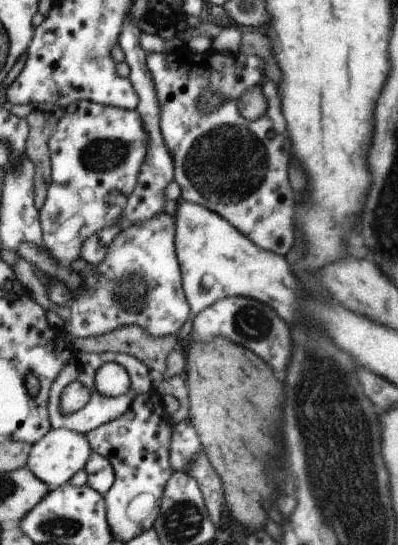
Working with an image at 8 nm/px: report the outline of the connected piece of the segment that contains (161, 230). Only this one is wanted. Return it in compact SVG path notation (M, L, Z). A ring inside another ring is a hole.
M167 213L145 223L131 225L109 245L103 263L87 265L83 271L85 289L73 299L63 333L75 339L101 335L119 325L139 325L149 335L179 335L189 321L191 307L181 285L181 269L175 259L175 223Z

